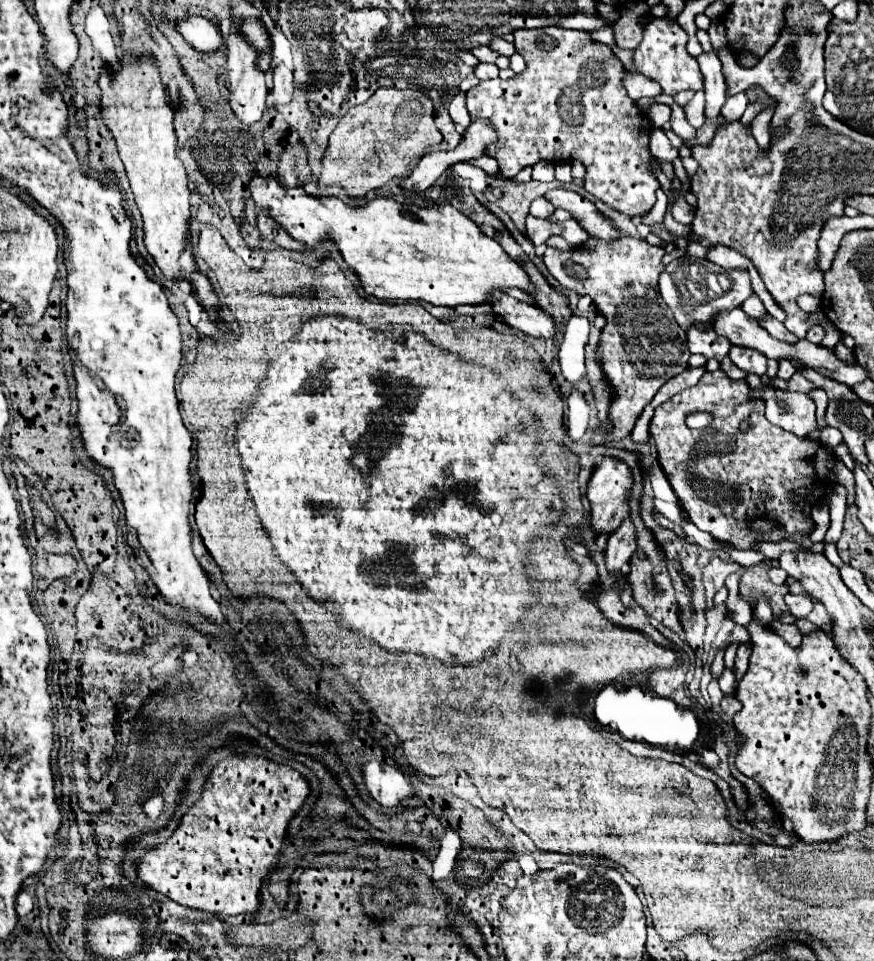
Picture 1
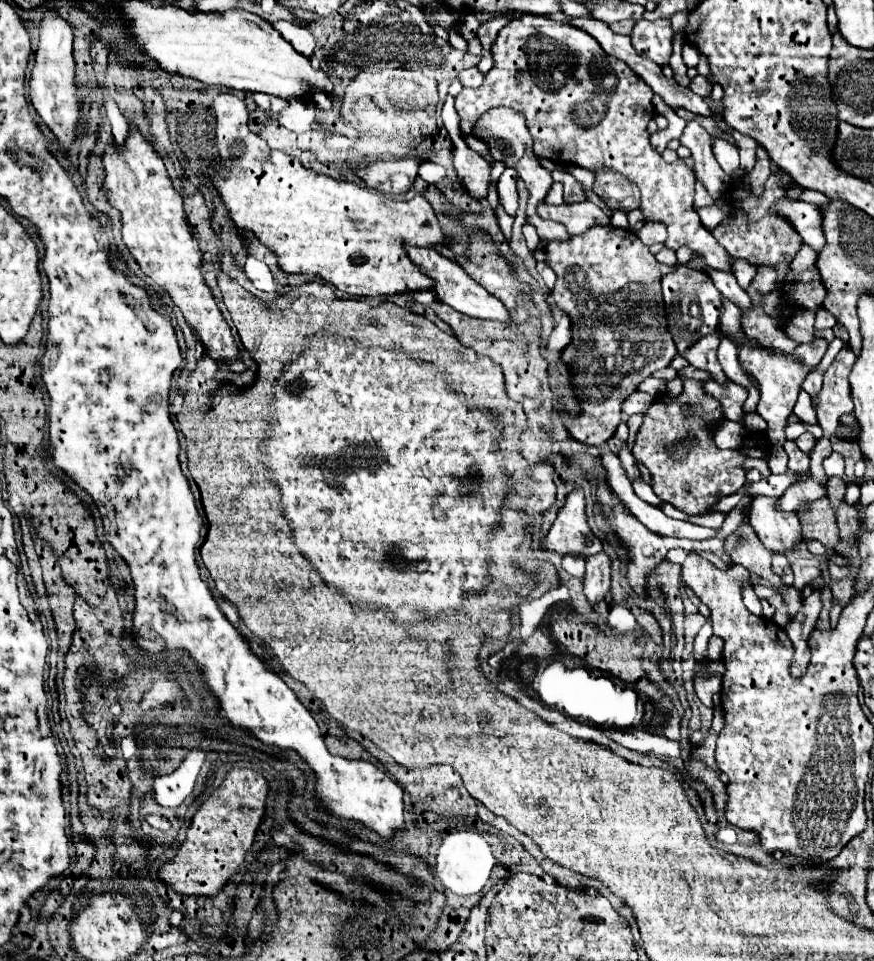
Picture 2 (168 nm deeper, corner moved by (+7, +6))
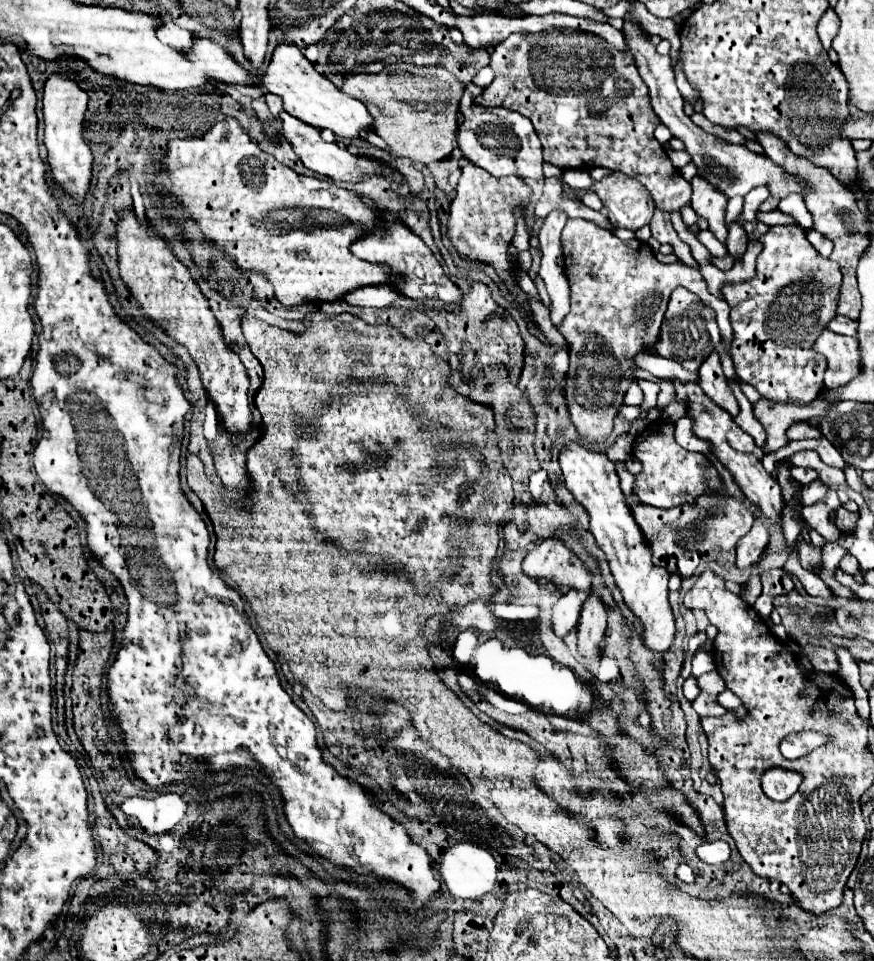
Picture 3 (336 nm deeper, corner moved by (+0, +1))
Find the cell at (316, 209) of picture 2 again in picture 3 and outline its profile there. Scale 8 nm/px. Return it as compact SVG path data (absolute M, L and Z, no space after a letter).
M234 118L218 122L214 130L208 130L204 136L170 140L166 146L166 156L162 158L162 168L154 172L150 182L160 196L160 206L164 212L174 212L178 208L184 210L186 218L198 224L202 238L216 250L224 252L236 268L242 272L260 272L268 282L272 282L276 300L284 306L298 306L310 300L330 302L350 290L378 284L384 286L392 280L388 266L372 266L370 262L358 260L350 252L350 244L372 230L382 212L364 204L360 194L338 188L314 176L296 174L292 168L276 162L274 156L262 152L258 144L250 140L246 130Z

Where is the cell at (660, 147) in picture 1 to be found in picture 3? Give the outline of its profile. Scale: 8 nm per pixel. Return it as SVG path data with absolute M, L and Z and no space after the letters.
M694 176L692 180L692 210L696 212L696 216L708 220L710 232L720 238L720 242L726 244L728 238L728 230L724 226L724 210L726 210L726 196L718 190L714 190L704 178Z

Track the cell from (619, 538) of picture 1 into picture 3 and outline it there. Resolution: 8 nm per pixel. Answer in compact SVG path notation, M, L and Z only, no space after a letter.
M588 596L578 620L578 652L584 658L596 658L606 632L606 606L598 596Z

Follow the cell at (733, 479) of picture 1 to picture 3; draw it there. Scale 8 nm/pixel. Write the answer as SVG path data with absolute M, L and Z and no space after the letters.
M656 420L648 424L646 430L636 436L632 456L642 464L642 472L636 476L632 488L642 504L656 508L672 508L684 502L694 504L704 494L704 490L722 486L716 468L702 454L688 452L674 440L674 426L670 422Z

